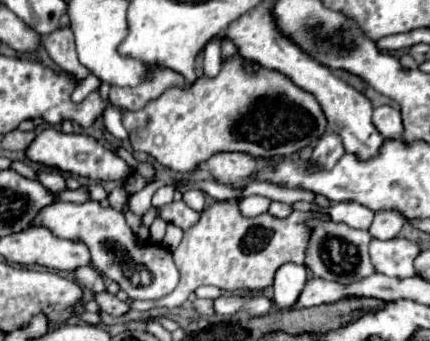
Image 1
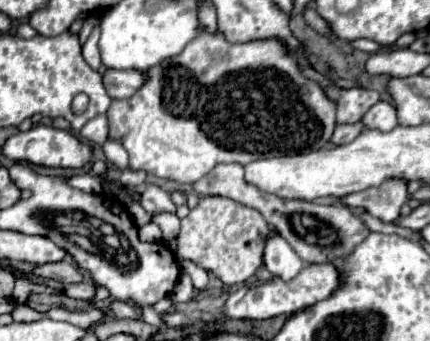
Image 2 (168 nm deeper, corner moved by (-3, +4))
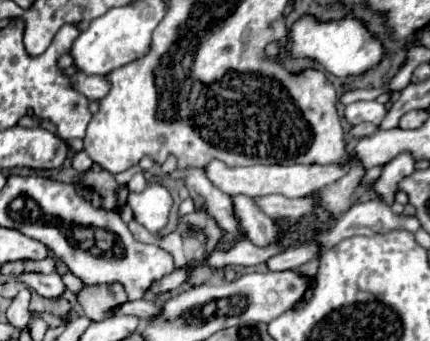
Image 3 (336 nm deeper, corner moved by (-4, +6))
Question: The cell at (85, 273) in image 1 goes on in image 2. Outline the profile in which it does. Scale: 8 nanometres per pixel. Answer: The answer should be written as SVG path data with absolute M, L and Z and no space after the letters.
M60 261L60 263L46 263L46 265L40 265L36 271L34 271L38 277L46 277L46 279L58 279L62 283L82 283L84 281L84 275L82 271L72 265L70 261Z

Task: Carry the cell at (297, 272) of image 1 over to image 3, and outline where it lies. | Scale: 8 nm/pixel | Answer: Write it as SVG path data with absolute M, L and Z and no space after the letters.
M233 195L231 201L233 201L235 217L241 221L241 229L247 233L249 241L253 241L255 245L269 245L269 243L277 241L279 229L275 227L271 217L267 217L259 209L259 205L255 203L253 197Z

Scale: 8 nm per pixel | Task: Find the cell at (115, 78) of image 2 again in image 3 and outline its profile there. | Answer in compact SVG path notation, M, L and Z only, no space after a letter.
M75 73L71 77L71 87L89 101L99 101L105 97L105 89L109 89L109 85L105 85L105 77L85 77L83 73Z

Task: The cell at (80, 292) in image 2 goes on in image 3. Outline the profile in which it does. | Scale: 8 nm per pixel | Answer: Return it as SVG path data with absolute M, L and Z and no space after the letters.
M21 273L17 275L21 283L25 283L29 289L37 291L41 297L59 297L65 291L65 285L59 277L59 273Z

